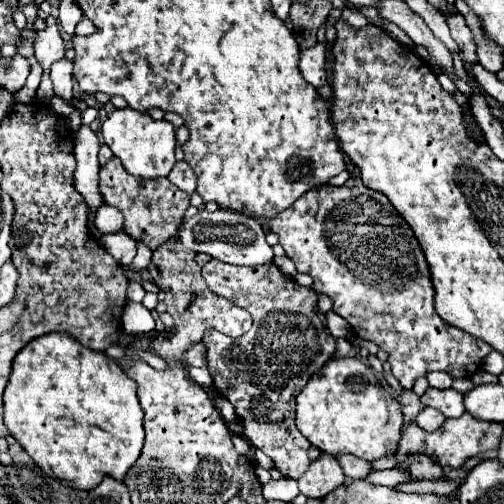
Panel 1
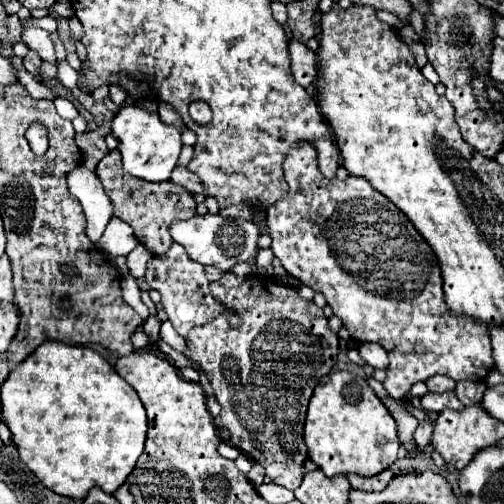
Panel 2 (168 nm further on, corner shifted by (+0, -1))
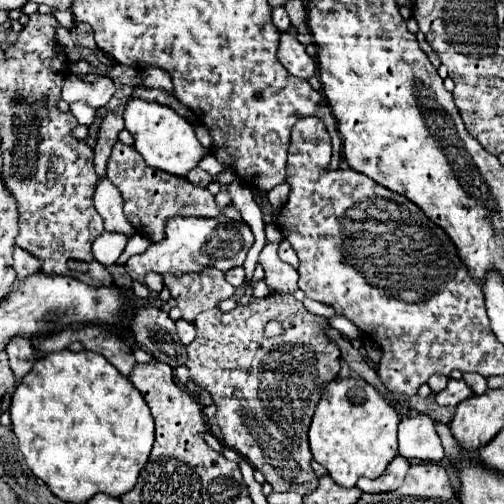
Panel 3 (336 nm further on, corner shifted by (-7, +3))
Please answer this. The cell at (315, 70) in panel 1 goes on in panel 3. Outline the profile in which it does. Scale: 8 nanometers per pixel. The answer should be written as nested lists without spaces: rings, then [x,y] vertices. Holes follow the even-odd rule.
[[[289,32],[281,34],[281,40],[279,40],[279,60],[293,76],[299,76],[303,80],[309,80],[311,76],[317,74],[315,58],[309,56],[305,46],[295,36],[291,36]]]

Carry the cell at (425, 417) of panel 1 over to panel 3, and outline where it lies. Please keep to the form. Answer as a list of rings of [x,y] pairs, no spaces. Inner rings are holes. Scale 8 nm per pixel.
[[[425,414],[403,418],[399,424],[399,454],[407,460],[441,462],[445,452],[435,430],[435,420]]]

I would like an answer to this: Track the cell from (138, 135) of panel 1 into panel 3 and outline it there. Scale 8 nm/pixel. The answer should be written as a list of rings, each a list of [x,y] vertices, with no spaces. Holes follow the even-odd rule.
[[[133,98],[129,100],[123,118],[125,118],[125,128],[131,132],[135,140],[133,148],[143,156],[143,160],[151,168],[157,168],[175,176],[185,176],[207,154],[207,150],[203,150],[203,146],[195,138],[193,126],[169,106]]]

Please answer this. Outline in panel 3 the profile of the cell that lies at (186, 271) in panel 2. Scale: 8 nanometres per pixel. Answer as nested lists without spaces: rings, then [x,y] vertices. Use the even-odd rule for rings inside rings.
[[[203,268],[201,272],[163,274],[163,284],[171,290],[171,298],[183,314],[183,320],[193,322],[199,312],[215,308],[221,300],[235,294],[235,288],[227,284],[225,274],[215,268]]]

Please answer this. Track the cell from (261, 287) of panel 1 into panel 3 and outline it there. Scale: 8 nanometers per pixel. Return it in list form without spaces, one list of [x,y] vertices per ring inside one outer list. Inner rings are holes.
[[[293,296],[289,298],[251,298],[249,304],[245,306],[235,306],[233,310],[229,312],[221,312],[219,308],[213,308],[209,312],[201,312],[195,322],[193,322],[195,330],[197,330],[197,338],[187,346],[187,368],[191,370],[191,380],[197,382],[201,388],[207,388],[213,396],[213,402],[217,404],[217,422],[221,426],[221,434],[223,434],[223,444],[237,450],[243,458],[249,460],[249,464],[255,468],[255,470],[261,470],[265,474],[265,480],[273,486],[275,492],[287,492],[287,490],[293,490],[297,494],[307,494],[311,492],[315,486],[317,486],[317,474],[313,472],[311,468],[311,448],[309,448],[309,440],[307,440],[307,432],[309,432],[309,424],[311,424],[311,418],[313,418],[313,412],[315,412],[315,406],[319,402],[319,396],[323,392],[323,388],[327,386],[329,380],[335,380],[337,374],[339,374],[339,346],[327,336],[327,328],[329,328],[329,320],[327,318],[321,318],[321,316],[315,316],[311,314],[303,302],[295,300]],[[271,320],[277,320],[281,326],[283,326],[283,334],[275,336],[275,338],[267,338],[265,336],[265,324],[271,322]]]

